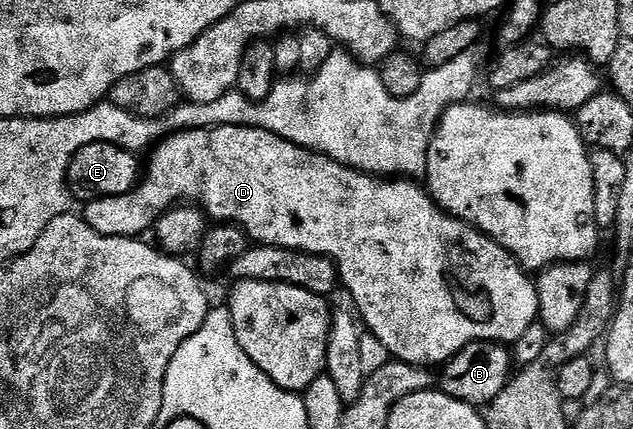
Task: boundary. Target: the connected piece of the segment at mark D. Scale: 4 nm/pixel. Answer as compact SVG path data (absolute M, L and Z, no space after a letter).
M205 127L199 131L175 131L173 135L167 135L149 152L150 164L145 164L144 174L138 180L138 186L133 187L128 193L116 197L104 197L103 199L91 199L85 204L84 218L96 233L104 237L124 237L136 239L146 234L158 222L158 218L165 211L182 204L197 205L206 212L211 220L218 223L232 223L235 227L242 228L255 244L263 247L287 247L303 251L309 255L323 255L328 257L338 266L338 277L343 288L354 294L354 307L357 318L364 324L365 330L383 343L390 350L395 360L412 363L415 365L445 365L451 357L460 353L470 343L485 341L488 343L505 343L513 345L528 329L528 325L539 322L538 318L538 289L535 280L531 278L525 267L521 267L508 249L504 249L496 241L492 241L483 231L478 231L471 223L457 219L454 215L443 211L430 197L430 192L425 186L411 181L406 177L379 177L366 175L363 171L353 171L351 167L345 167L343 163L332 161L328 156L319 151L309 151L307 147L296 145L284 137L274 135L264 129L255 127Z

